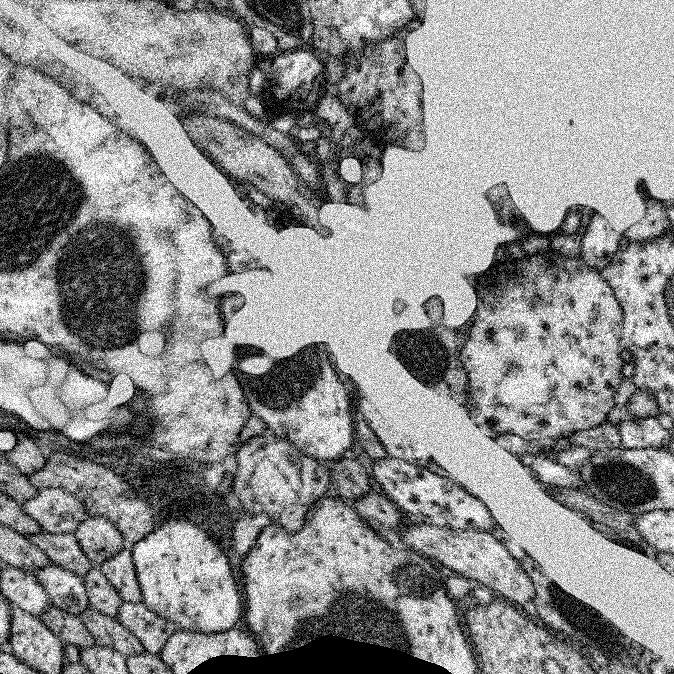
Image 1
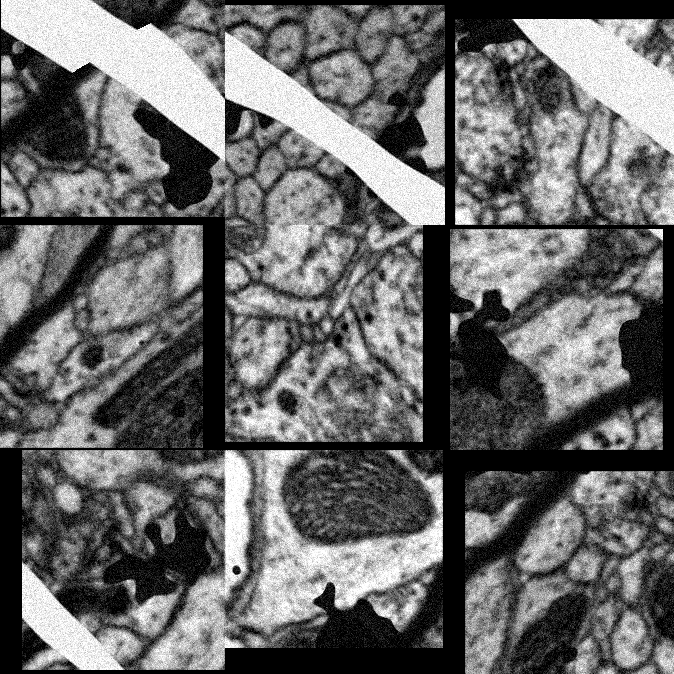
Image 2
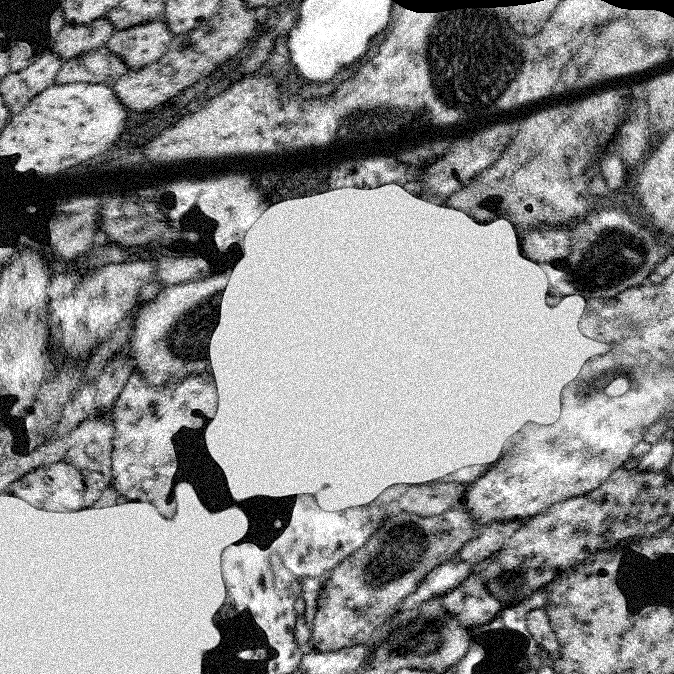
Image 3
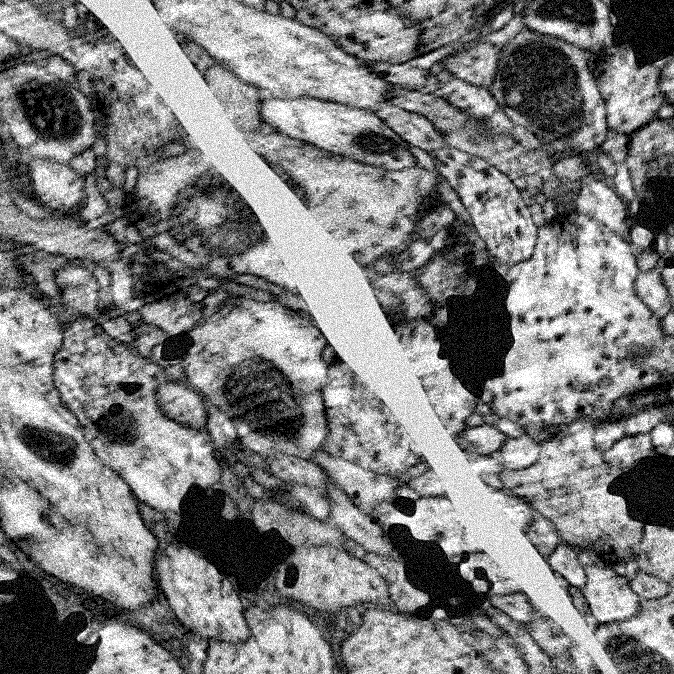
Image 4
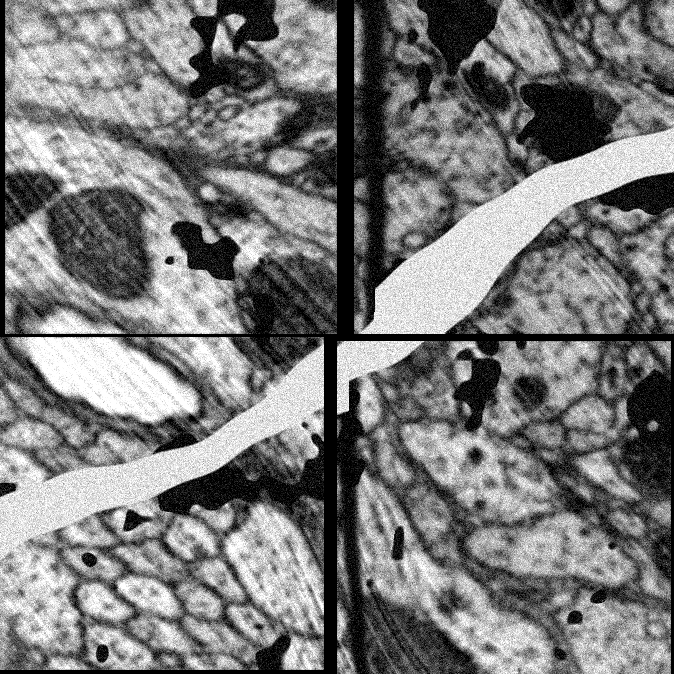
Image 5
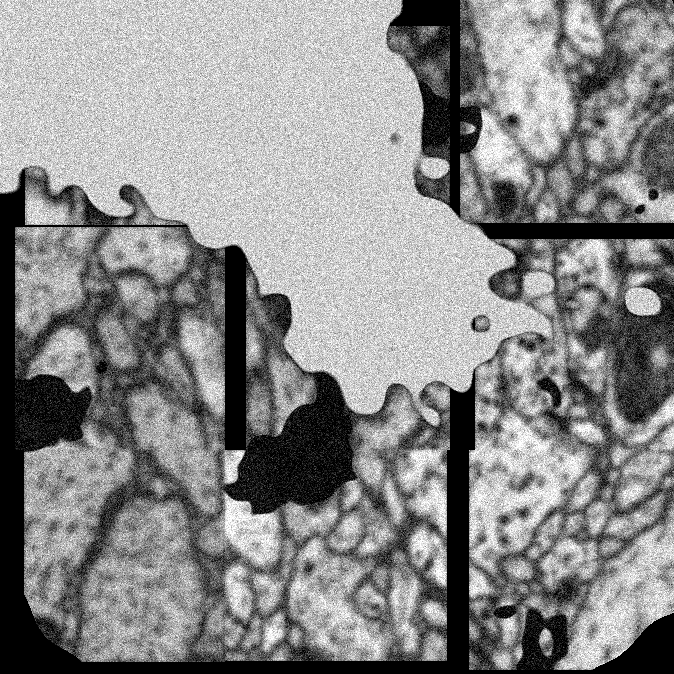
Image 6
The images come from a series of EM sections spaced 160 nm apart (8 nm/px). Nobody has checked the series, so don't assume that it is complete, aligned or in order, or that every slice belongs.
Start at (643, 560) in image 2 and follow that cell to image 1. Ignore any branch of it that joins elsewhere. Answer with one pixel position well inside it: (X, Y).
(550, 472)

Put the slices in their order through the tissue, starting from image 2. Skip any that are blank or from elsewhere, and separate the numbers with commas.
2, 5, 1, 3, 4, 6

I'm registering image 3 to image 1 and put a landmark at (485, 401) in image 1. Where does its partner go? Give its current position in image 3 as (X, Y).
(146, 402)

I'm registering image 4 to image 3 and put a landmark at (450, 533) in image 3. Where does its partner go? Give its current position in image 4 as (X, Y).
(449, 112)

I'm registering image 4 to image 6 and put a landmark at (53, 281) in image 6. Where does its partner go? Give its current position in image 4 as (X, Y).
(132, 551)

